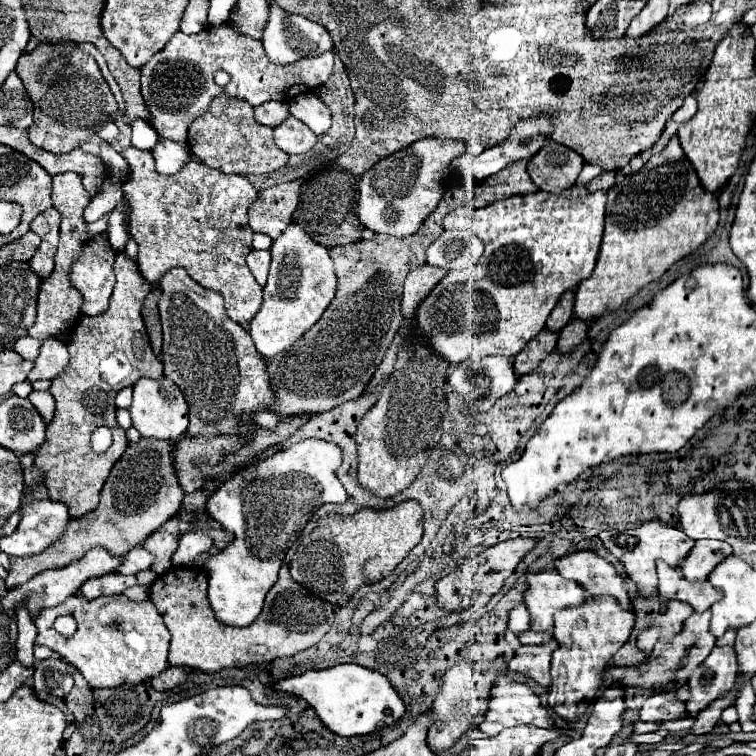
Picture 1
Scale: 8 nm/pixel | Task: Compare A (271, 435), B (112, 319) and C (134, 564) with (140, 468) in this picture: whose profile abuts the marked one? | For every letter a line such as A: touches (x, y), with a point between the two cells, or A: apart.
A: touches (175, 467)
B: touches (90, 510)
C: touches (131, 549)

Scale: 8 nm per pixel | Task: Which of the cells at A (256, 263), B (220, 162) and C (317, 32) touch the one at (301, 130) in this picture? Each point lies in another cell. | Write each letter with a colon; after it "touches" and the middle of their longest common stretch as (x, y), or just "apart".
A: apart
B: touches (277, 145)
C: apart

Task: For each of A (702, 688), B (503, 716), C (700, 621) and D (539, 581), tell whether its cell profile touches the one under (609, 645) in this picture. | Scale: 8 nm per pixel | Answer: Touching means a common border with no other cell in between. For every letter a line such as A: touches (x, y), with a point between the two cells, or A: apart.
A: apart
B: touches (551, 711)
C: touches (603, 669)
D: touches (561, 609)

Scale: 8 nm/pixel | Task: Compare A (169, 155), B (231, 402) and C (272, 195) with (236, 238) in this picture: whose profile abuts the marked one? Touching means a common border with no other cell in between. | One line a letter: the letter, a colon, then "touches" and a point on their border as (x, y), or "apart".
A: touches (164, 174)
B: touches (207, 288)
C: touches (247, 214)

